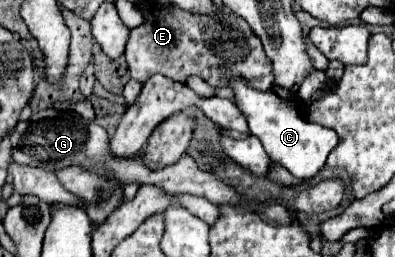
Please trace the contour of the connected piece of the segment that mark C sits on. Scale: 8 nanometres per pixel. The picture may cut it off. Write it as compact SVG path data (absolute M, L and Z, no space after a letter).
M232 78L230 88L236 92L236 104L248 120L250 134L260 138L272 162L278 162L290 174L302 180L310 180L320 172L320 168L326 164L328 154L332 152L332 148L336 148L336 142L340 142L340 136L336 136L336 132L320 124L306 122L296 110L286 108L282 104L282 98L278 98L274 92L258 92L250 88L242 78Z

